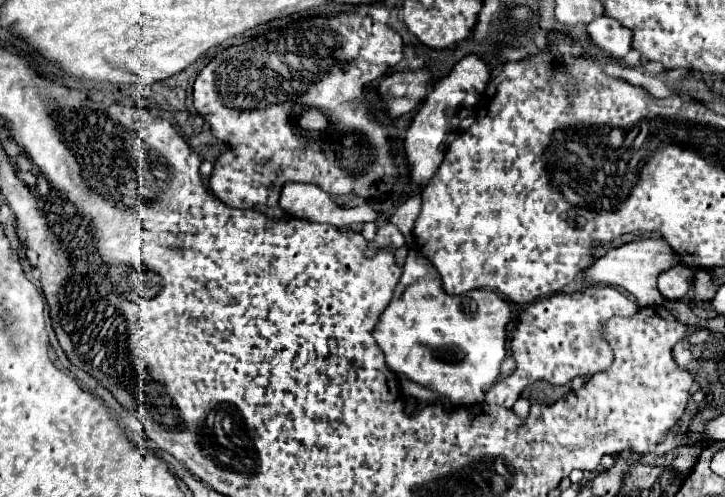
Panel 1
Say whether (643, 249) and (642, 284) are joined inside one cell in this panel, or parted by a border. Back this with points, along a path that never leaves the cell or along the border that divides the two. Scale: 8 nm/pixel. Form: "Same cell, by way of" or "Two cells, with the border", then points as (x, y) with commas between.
Same cell, by way of (635, 265)

